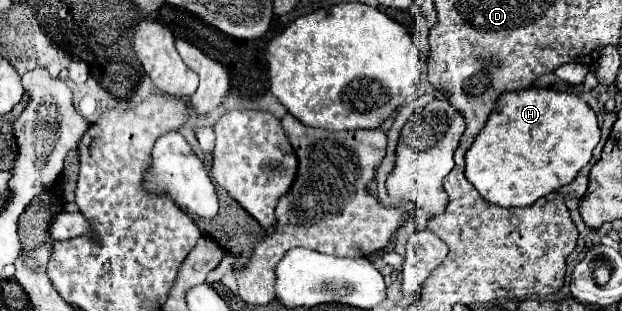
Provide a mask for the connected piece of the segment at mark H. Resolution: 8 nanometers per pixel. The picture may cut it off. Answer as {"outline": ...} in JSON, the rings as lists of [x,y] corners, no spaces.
{"outline":[[[526,88],[520,92],[506,92],[492,110],[486,126],[476,136],[466,152],[468,182],[496,206],[528,206],[538,198],[570,184],[578,172],[590,162],[592,150],[600,140],[600,128],[594,110],[578,96],[546,88]]]}

